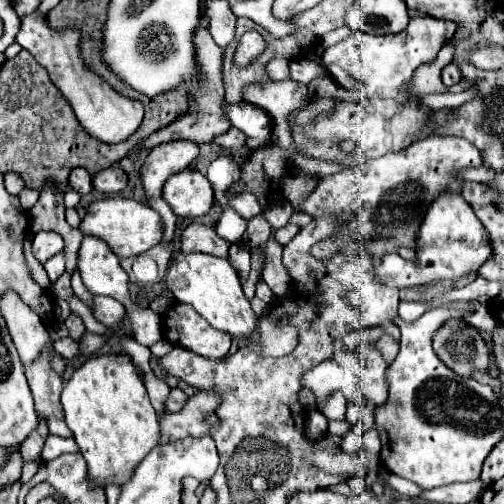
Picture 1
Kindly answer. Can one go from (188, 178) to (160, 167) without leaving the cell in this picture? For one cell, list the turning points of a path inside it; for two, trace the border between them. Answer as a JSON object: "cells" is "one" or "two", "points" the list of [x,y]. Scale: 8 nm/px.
{"cells":"two","points":[[178,218],[169,207],[169,204],[163,199],[163,185],[165,185],[171,175],[191,167]]}

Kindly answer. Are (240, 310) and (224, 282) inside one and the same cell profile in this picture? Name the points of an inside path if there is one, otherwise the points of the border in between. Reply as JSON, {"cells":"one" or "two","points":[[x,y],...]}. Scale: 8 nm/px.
{"cells":"one","points":[[231,297]]}

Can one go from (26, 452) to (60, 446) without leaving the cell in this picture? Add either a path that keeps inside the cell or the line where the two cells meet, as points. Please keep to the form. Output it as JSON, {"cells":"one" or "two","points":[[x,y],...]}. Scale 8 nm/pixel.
{"cells":"two","points":[[40,461],[42,459],[41,453],[44,449],[46,438],[50,434]]}

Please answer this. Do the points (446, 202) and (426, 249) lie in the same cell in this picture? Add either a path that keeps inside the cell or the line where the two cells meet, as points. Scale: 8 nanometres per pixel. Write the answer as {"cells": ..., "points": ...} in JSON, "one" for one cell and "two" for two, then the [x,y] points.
{"cells":"one","points":[[444,218]]}

